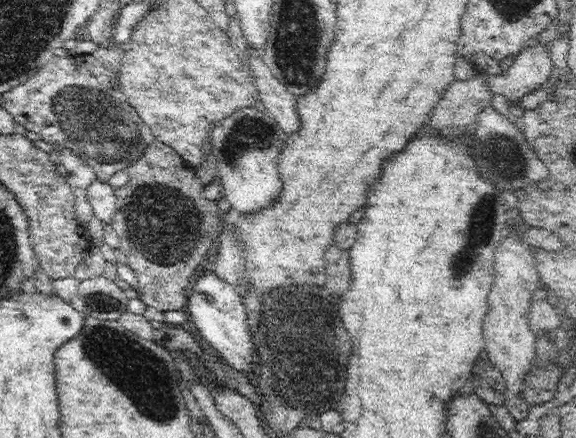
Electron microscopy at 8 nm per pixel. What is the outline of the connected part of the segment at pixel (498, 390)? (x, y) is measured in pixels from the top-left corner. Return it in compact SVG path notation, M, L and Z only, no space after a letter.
M478 357L474 360L471 374L476 397L482 399L486 405L503 405L506 387L496 364L490 359Z

